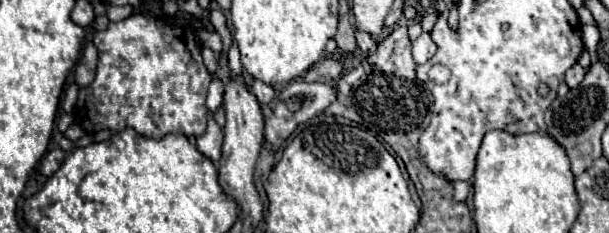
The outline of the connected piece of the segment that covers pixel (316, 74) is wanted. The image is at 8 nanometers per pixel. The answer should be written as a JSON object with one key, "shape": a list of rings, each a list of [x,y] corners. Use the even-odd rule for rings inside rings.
{"shape":[[[321,59],[317,61],[305,75],[303,79],[305,81],[321,81],[321,83],[331,83],[335,81],[343,71],[343,63],[335,61],[335,59]]]}

